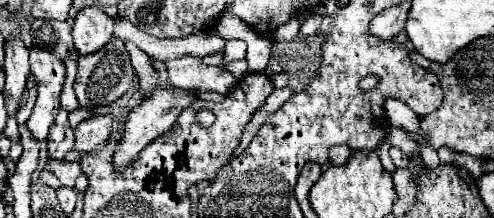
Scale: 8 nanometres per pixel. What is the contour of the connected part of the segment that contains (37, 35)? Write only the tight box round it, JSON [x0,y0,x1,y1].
[30,20,72,60]

